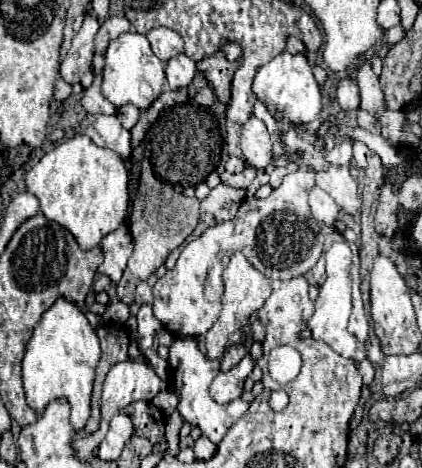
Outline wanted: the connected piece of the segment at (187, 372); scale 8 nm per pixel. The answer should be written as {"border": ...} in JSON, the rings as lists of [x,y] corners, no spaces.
{"border":[[[192,337],[176,339],[172,343],[168,363],[170,363],[170,369],[174,371],[172,373],[172,391],[176,391],[176,395],[180,399],[178,401],[178,411],[182,413],[182,417],[192,427],[198,425],[202,429],[204,437],[208,437],[212,443],[220,443],[226,429],[230,425],[234,425],[242,417],[242,413],[248,411],[248,403],[244,403],[242,399],[234,399],[226,405],[220,405],[210,397],[208,389],[210,389],[210,383],[216,377],[216,373],[220,373],[220,361],[218,359],[208,359],[206,355],[202,355]]]}

